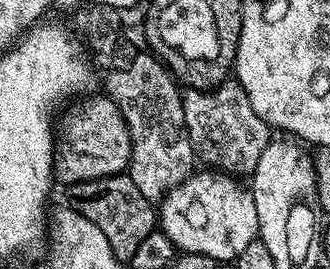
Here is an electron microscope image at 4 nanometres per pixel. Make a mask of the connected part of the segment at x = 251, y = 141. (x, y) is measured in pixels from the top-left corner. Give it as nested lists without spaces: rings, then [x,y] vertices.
[[[226,79],[209,91],[187,88],[181,96],[195,158],[219,172],[238,177],[251,174],[264,147],[272,140],[272,130],[252,111],[252,103],[248,103],[248,95],[237,80]]]

